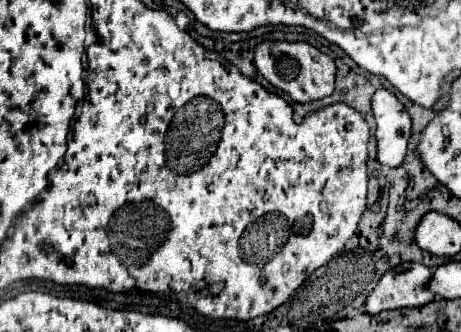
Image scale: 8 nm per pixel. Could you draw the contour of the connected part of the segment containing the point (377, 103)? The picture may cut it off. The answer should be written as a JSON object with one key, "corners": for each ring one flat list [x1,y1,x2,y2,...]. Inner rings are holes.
{"corners":[[380,87,372,95,372,115,376,119,376,161,380,165,398,167,404,161,410,137,410,117,406,107,394,93]]}

